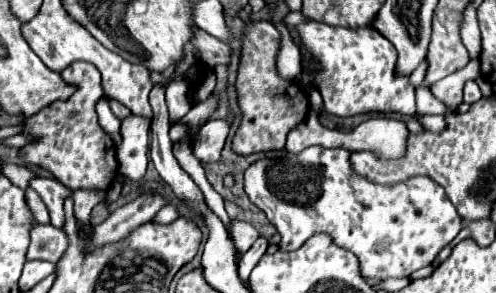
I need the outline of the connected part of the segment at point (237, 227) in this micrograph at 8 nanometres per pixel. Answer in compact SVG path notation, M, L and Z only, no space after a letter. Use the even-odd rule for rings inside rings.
M230 220L230 234L232 234L234 246L240 254L246 252L252 246L252 242L258 238L258 232L254 230L254 226L250 226L248 222L242 222L242 220Z

